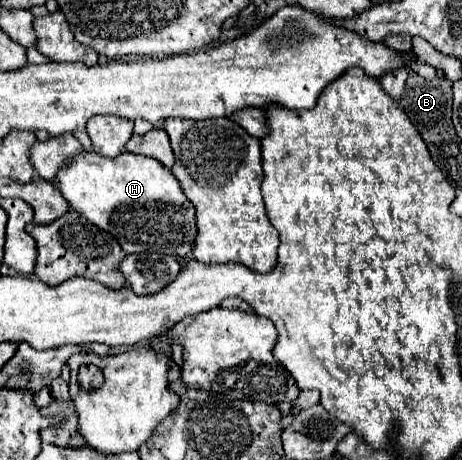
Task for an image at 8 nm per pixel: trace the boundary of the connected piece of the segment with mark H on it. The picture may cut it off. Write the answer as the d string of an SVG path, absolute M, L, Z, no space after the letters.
M81 151L57 171L59 191L71 209L81 213L99 229L115 235L123 251L157 251L187 257L193 249L197 225L195 209L183 195L179 181L159 161L123 151L115 159L103 159L95 151Z

